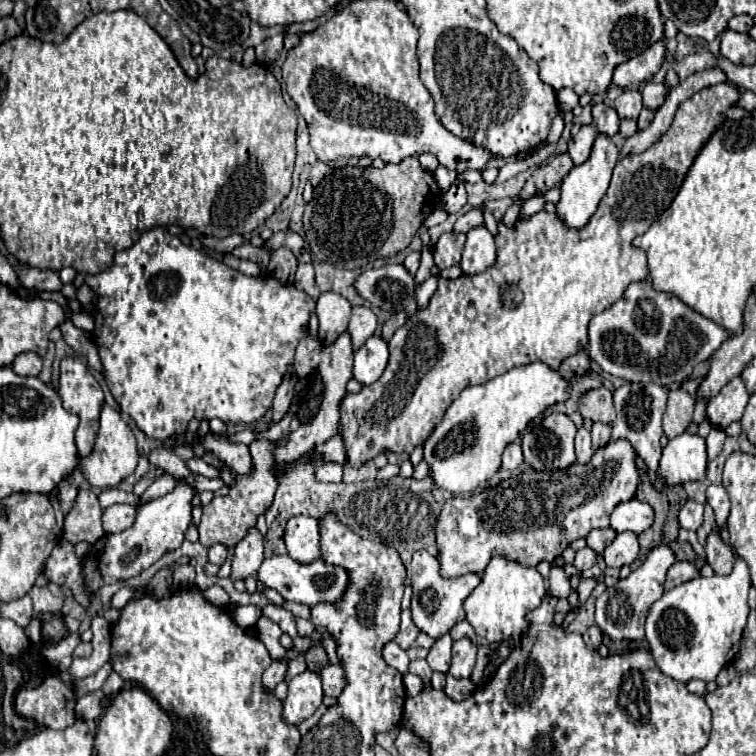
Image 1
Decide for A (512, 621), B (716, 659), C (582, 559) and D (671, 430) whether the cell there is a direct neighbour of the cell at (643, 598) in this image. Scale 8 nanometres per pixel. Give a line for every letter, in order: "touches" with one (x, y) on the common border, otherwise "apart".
A: apart
B: touches (647, 613)
C: apart
D: apart

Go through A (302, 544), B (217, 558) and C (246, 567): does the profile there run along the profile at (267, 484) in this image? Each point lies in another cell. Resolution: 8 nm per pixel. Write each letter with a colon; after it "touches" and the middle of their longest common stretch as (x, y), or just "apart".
A: apart
B: touches (219, 543)
C: touches (244, 536)

